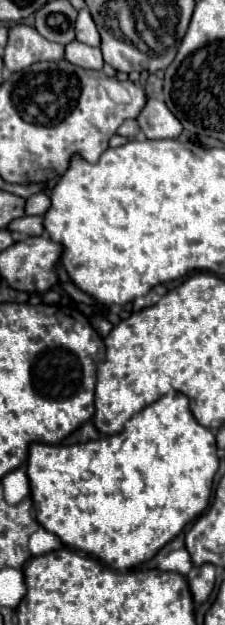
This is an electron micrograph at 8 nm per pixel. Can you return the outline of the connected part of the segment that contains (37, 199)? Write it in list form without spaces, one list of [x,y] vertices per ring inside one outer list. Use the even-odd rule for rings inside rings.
[[[39,192],[39,194],[33,194],[31,198],[27,198],[27,202],[25,202],[25,212],[27,212],[27,214],[37,214],[37,216],[41,216],[41,214],[47,212],[49,204],[51,204],[51,202],[49,202],[49,196],[43,194],[43,192]]]

